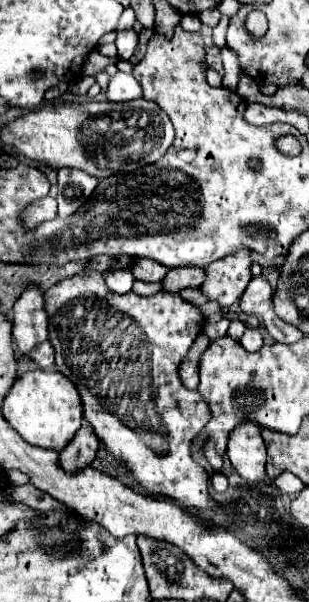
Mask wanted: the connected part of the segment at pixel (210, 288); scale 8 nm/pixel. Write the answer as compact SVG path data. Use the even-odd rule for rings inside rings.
M241 249L235 253L229 253L227 257L207 265L205 271L205 281L201 283L199 291L211 299L217 301L223 309L231 307L237 303L251 281L251 251Z

